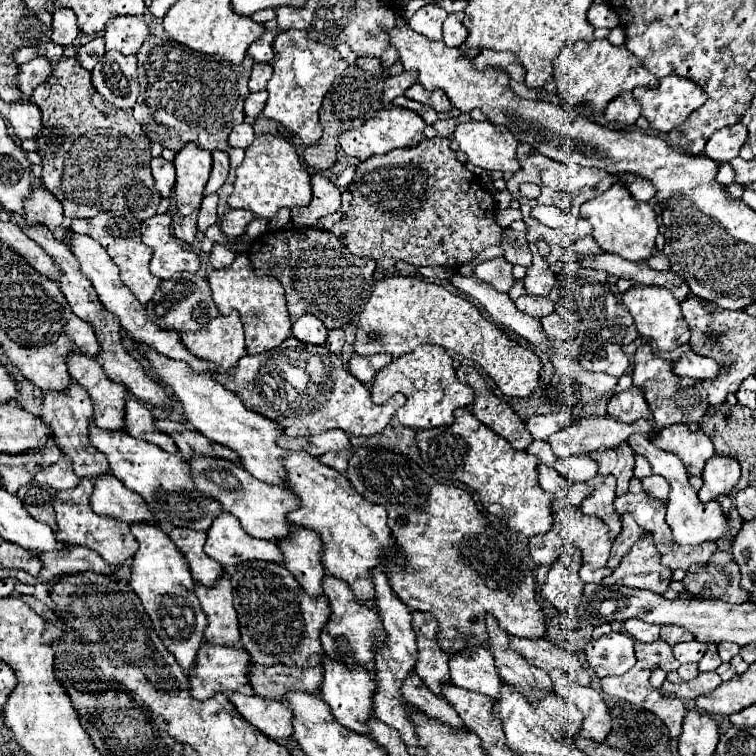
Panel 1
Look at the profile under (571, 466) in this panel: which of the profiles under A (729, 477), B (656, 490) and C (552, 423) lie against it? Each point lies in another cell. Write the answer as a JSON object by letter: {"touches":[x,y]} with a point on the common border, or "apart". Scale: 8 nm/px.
{"A":"apart","B":"apart","C":"apart"}

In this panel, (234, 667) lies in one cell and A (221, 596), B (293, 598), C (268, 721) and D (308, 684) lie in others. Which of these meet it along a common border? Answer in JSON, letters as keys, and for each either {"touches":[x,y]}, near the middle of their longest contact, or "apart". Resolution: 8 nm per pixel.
{"A":{"touches":[219,644]},"B":{"touches":[245,651]},"C":{"touches":[241,692]},"D":{"touches":[248,679]}}

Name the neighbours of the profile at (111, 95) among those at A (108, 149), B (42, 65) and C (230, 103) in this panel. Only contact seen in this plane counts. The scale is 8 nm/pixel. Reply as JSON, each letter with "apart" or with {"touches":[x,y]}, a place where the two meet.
{"A":{"touches":[105,98]},"B":"apart","C":{"touches":[137,81]}}

